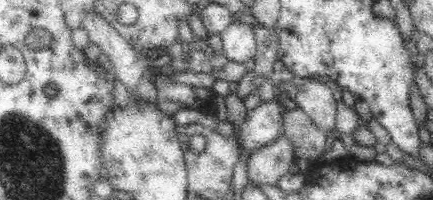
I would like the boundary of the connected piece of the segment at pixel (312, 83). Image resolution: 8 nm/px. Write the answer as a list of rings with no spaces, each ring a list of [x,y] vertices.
[[[308,77],[305,85],[298,87],[296,104],[319,130],[327,132],[334,128],[336,98],[337,95],[324,83]]]

